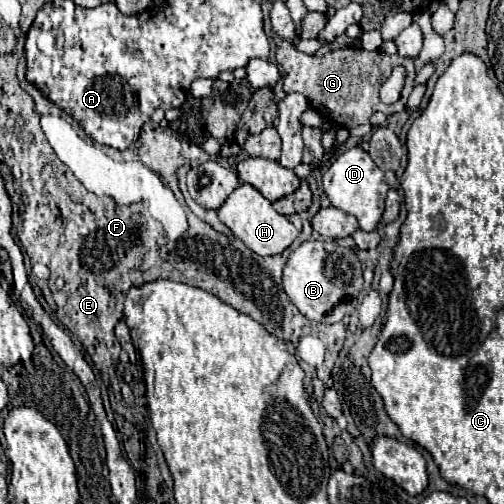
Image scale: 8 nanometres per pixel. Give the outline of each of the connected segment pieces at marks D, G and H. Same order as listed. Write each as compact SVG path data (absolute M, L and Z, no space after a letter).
M359 145L347 151L341 151L335 157L335 161L331 161L331 165L323 171L323 189L333 207L357 217L359 227L363 231L375 231L385 209L385 197L387 197L389 185L385 183L383 171L373 163L367 151L363 151Z
M273 35L277 43L276 61L283 69L283 89L285 93L301 93L309 99L311 107L325 107L325 115L333 119L339 127L355 127L367 123L369 117L381 109L379 89L383 81L391 75L391 71L401 65L405 67L405 85L401 93L401 103L397 103L397 111L405 109L405 101L413 91L415 65L411 59L399 59L397 55L387 55L383 51L365 51L361 47L335 49L325 57L317 59L315 55L305 55L289 45L279 35Z
M239 185L229 197L227 201L221 205L221 209L217 211L219 219L233 231L235 237L239 237L253 253L267 257L267 255L279 255L283 253L295 239L297 239L297 229L295 225L281 213L277 213L271 205L271 201L267 201L253 185Z

